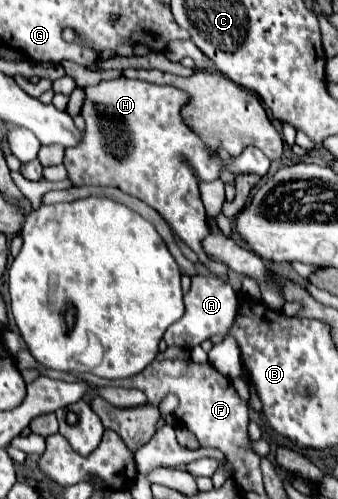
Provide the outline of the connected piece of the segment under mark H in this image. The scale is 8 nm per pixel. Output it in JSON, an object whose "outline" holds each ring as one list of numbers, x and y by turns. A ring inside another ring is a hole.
{"outline":[[120,76,114,80,102,80,98,86,86,86,84,94,82,118,86,130,82,142,76,148,68,148,64,156,64,166,72,186,120,188,124,194,152,206,168,222,174,234,198,254,198,258,208,258,202,240,210,234,210,228,200,200,198,182,216,180,224,170,234,176,266,176,270,168,268,158,256,148,246,148,240,156,228,160,214,158,214,150,202,142,180,114,190,96,174,86,158,86],[114,126,130,138,124,158,114,158,106,142,106,134,112,134]]}

